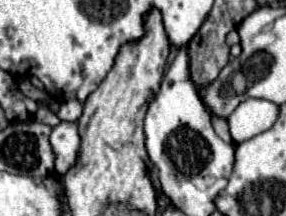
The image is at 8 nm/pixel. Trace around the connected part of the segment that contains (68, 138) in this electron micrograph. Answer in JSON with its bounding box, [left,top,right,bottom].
[50,122,80,174]

